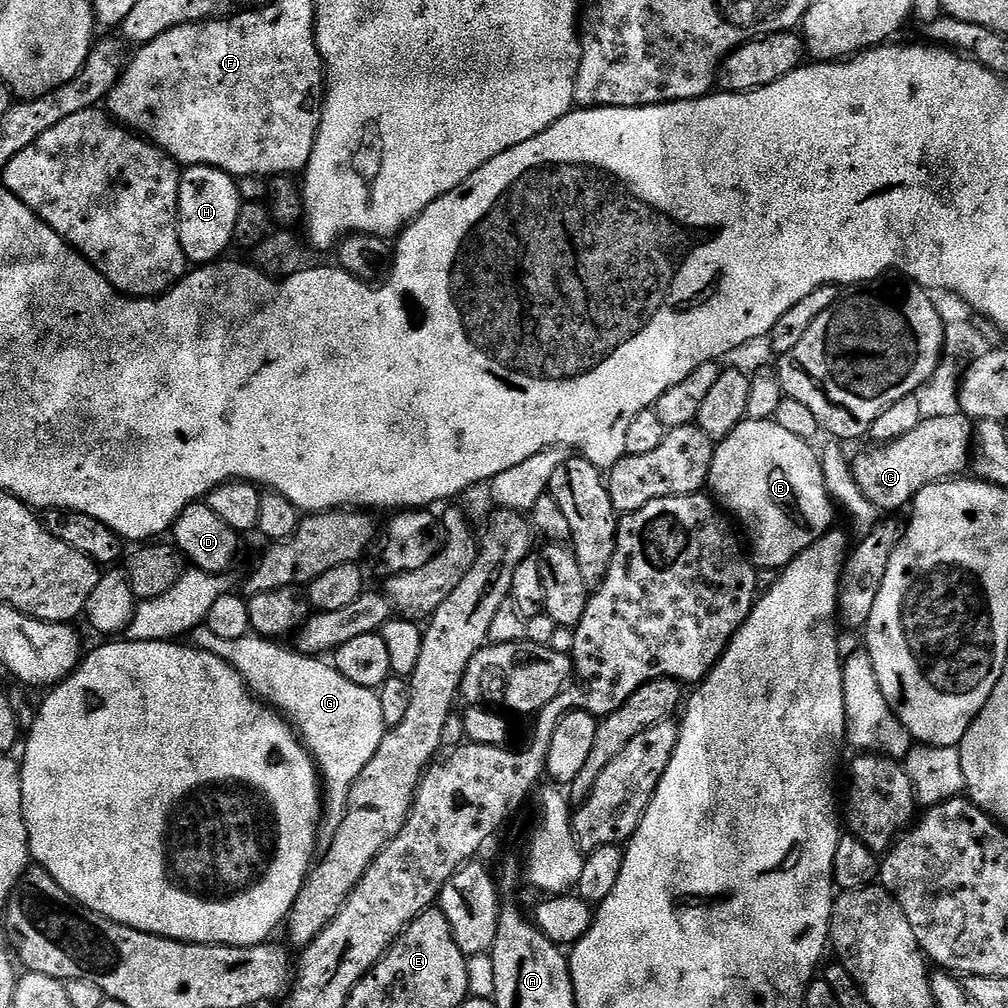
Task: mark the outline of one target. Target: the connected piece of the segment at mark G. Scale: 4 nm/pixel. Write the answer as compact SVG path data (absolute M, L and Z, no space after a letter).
M194 567L181 571L166 594L137 603L134 618L130 618L124 627L123 639L130 642L176 642L193 631L191 643L195 647L222 657L244 680L253 696L287 717L304 741L322 777L322 796L326 801L322 832L331 838L344 821L352 783L362 770L366 770L366 762L374 758L384 737L386 725L382 718L382 702L373 689L354 686L354 682L342 678L327 659L303 656L291 647L283 648L280 645L283 643L275 639L255 634L242 638L218 638L214 630L201 626L207 621L210 606L230 591L228 578L224 574L203 572Z

